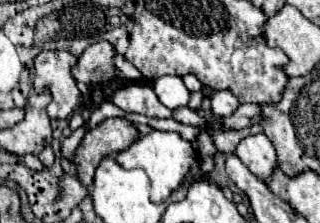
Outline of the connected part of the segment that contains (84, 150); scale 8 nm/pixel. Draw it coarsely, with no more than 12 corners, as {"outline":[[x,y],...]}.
{"outline":[[127,119],[87,131],[73,157],[81,185],[91,185],[105,155],[127,149],[139,133]]}

